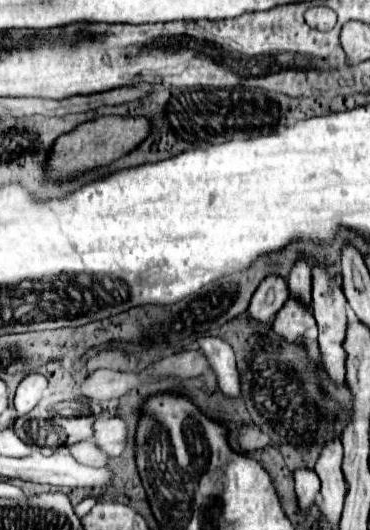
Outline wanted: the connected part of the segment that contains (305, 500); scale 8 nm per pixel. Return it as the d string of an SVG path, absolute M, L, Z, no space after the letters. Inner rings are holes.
M296 469L294 473L296 481L296 497L298 497L298 507L302 511L308 511L314 505L314 497L320 491L320 479L312 469Z

